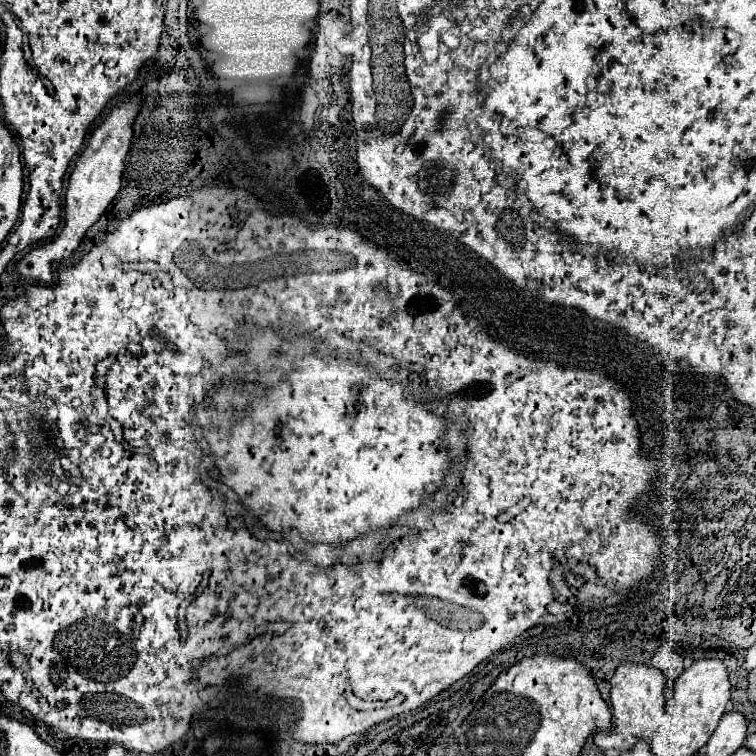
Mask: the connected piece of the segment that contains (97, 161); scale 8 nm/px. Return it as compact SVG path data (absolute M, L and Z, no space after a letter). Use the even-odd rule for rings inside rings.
M130 98L126 102L118 102L112 108L112 112L108 114L108 118L92 132L88 146L84 148L84 152L76 160L76 166L74 166L70 180L68 180L68 190L64 194L66 226L62 228L62 232L58 234L56 240L50 240L44 246L30 250L22 260L16 262L16 266L14 266L16 278L50 284L54 280L52 264L62 262L74 254L74 250L82 242L82 236L86 234L86 230L102 216L102 212L114 200L114 196L120 190L122 172L124 172L124 158L126 158L126 152L130 148L132 122L136 118L138 108L140 108L140 102L136 98Z

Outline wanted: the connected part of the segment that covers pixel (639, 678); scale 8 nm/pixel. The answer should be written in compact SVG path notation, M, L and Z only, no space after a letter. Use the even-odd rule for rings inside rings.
M624 662L616 668L612 680L610 680L610 704L612 704L612 724L608 732L598 732L594 734L594 744L602 750L614 748L616 752L632 748L636 742L636 736L648 736L648 732L654 726L654 718L664 710L666 698L664 698L664 686L666 686L666 676L650 668L646 664L636 664L636 662Z

